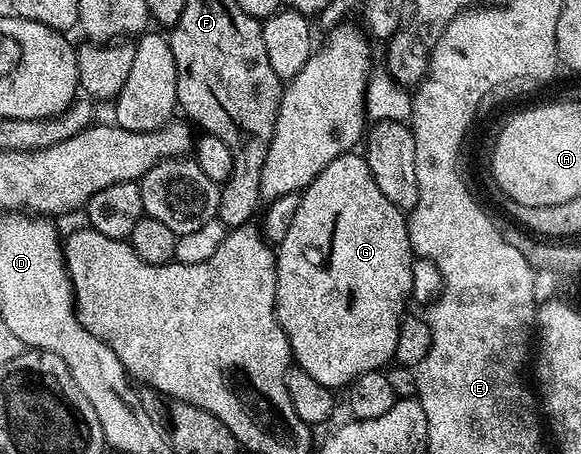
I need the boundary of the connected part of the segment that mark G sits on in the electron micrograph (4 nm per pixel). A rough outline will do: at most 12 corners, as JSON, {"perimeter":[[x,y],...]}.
{"perimeter":[[365,158],[301,192],[276,247],[293,362],[331,389],[393,360],[404,211]]}

